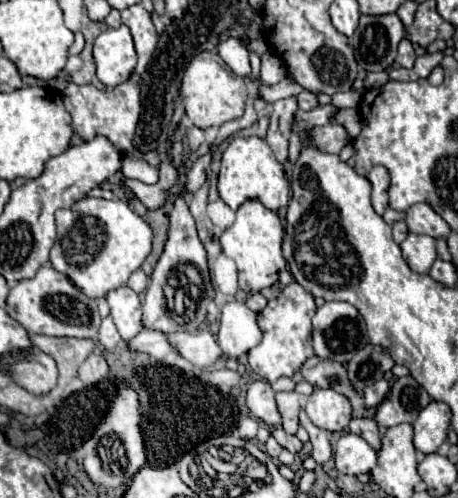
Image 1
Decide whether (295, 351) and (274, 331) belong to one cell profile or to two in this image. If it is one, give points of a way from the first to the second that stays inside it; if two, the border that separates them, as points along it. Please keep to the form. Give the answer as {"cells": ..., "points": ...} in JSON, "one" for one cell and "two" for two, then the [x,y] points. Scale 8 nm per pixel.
{"cells":"one","points":[[292,335]]}

